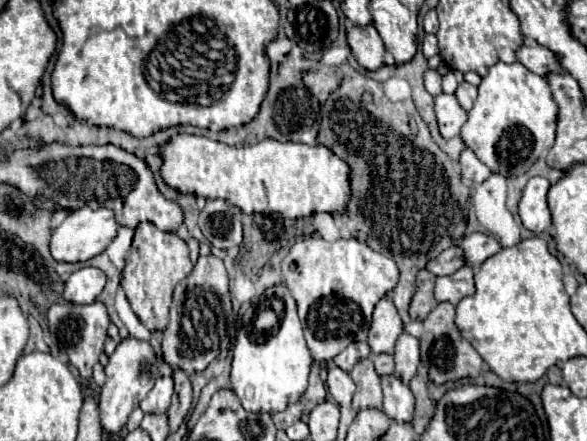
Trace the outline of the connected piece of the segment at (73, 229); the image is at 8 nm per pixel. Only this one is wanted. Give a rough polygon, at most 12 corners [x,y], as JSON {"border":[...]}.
{"border":[[111,210],[71,212],[51,234],[57,262],[85,262],[105,250],[119,224]]}

